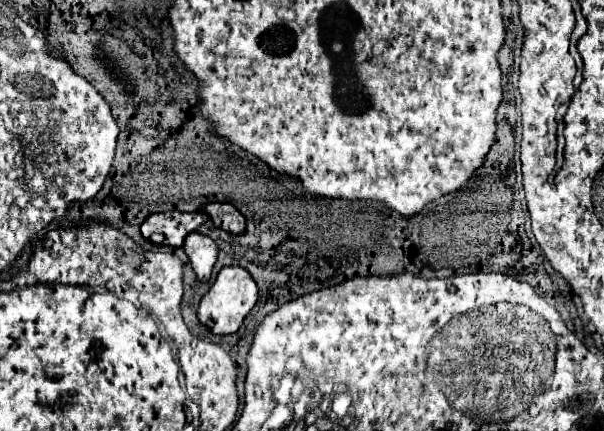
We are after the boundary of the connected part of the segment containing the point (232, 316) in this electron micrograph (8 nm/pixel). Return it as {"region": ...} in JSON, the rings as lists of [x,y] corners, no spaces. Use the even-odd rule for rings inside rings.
{"region":[[[224,267],[224,269],[220,269],[210,291],[202,297],[200,307],[198,307],[198,319],[212,333],[218,333],[218,335],[236,333],[240,329],[244,317],[256,305],[256,301],[258,301],[258,285],[250,277],[250,273],[242,267]]]}

